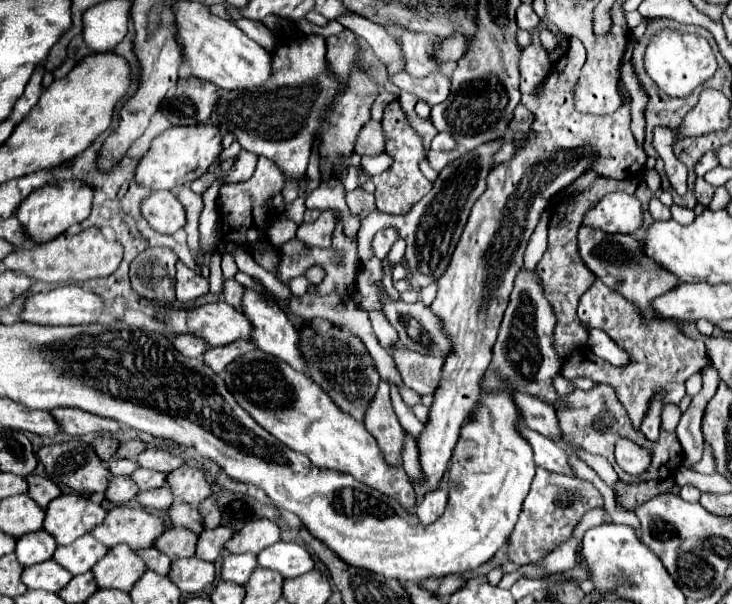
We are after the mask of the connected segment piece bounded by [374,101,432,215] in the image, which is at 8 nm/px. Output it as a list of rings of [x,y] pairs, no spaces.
[[[394,101],[386,107],[384,119],[382,119],[384,131],[386,131],[386,153],[394,157],[394,165],[380,175],[374,175],[374,185],[376,185],[376,197],[378,197],[378,209],[394,215],[404,215],[416,201],[420,201],[430,189],[432,183],[422,175],[420,171],[420,161],[426,157],[424,153],[424,141],[422,137],[414,131],[414,127],[408,123],[406,113],[402,111],[400,103]]]

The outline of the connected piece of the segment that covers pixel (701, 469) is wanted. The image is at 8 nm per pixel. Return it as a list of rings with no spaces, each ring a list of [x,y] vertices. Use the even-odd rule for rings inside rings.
[[[704,443],[702,460],[692,467],[692,469],[701,474],[713,474],[715,472],[715,461],[712,455],[712,448],[708,443]]]

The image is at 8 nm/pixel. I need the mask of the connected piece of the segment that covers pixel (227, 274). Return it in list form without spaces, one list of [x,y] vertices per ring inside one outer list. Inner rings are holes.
[[[226,251],[222,255],[222,273],[224,273],[224,279],[232,279],[236,271],[238,271],[238,267],[236,267],[234,253],[232,251]]]

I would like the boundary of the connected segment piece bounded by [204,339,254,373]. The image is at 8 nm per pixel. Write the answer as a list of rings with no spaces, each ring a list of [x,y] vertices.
[[[240,339],[240,341],[232,341],[232,345],[224,345],[224,347],[210,347],[206,353],[204,353],[204,363],[214,369],[216,373],[224,371],[228,363],[232,363],[240,353],[244,351],[252,351],[254,345],[252,341],[246,341],[246,339]]]

